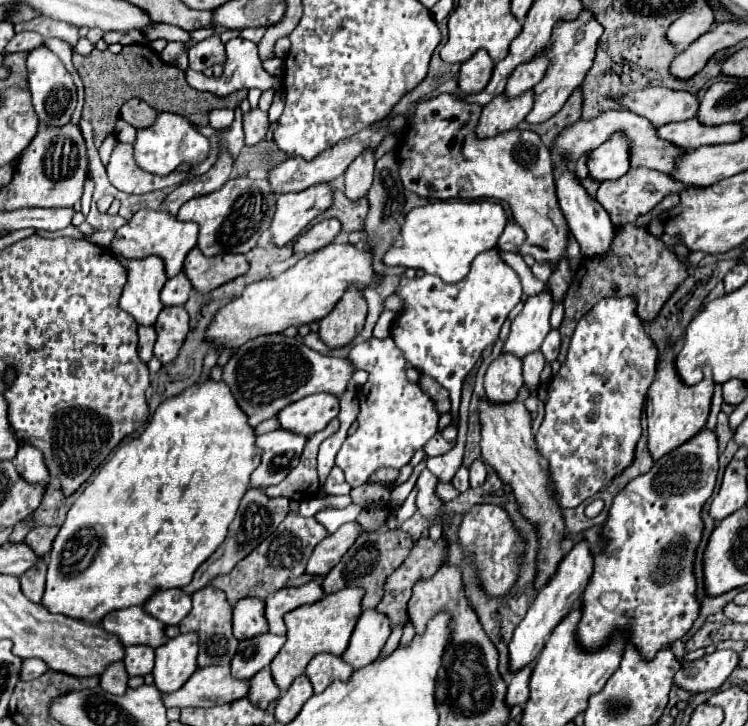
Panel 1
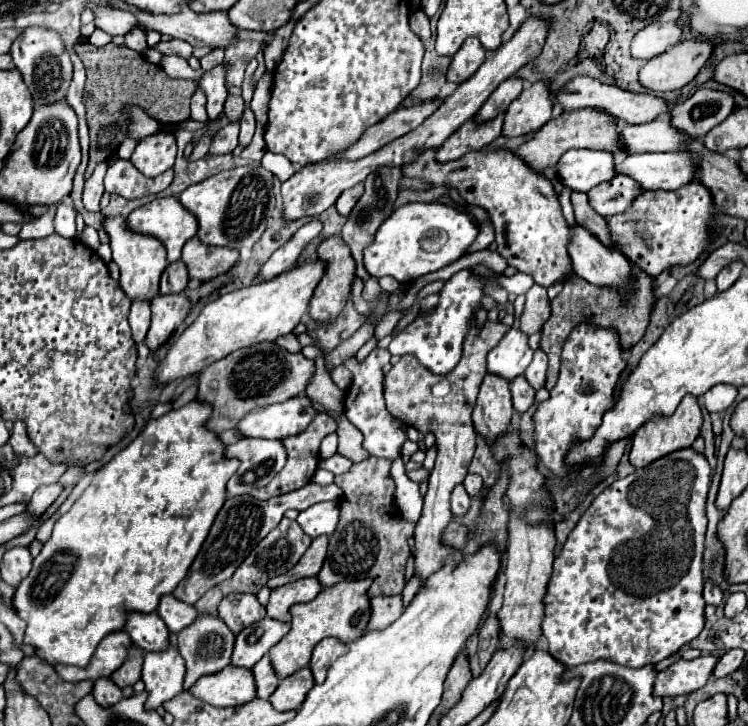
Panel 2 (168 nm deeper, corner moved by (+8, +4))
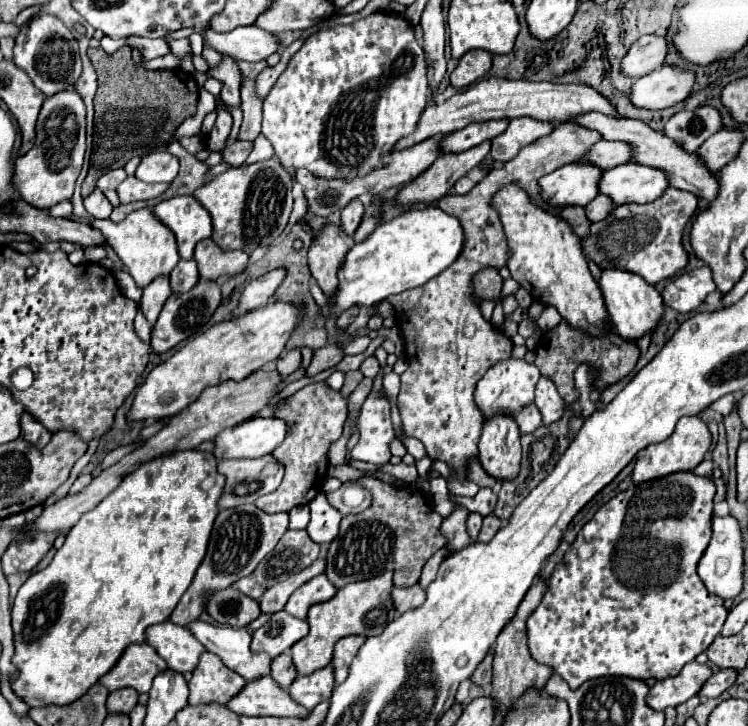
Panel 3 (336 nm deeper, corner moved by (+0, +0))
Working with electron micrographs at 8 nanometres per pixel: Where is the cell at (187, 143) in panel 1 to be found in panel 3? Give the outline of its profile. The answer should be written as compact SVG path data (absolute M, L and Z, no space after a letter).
M155 151L141 159L135 177L145 183L171 183L179 173L179 159L169 151Z

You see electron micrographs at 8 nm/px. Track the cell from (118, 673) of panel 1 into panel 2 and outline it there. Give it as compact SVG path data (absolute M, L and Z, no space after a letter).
M99 679L99 681L95 681L93 697L95 697L95 701L97 701L103 709L107 709L107 707L119 703L121 697L123 697L123 693L119 691L119 687L113 685L111 679Z

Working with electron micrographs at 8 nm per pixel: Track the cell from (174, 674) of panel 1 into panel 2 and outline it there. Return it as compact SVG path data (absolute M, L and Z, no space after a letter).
M169 649L163 653L147 653L143 659L143 683L149 693L145 709L157 709L165 701L173 699L183 691L183 657L179 657L177 649Z

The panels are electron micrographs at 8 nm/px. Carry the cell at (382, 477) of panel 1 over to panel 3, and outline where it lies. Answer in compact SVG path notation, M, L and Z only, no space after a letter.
M361 477L355 483L365 487L373 501L363 513L343 517L341 531L335 541L331 541L327 553L327 579L339 589L347 583L393 571L395 587L415 585L425 561L447 543L439 533L441 515L435 513L427 497L413 487L391 487L377 477Z

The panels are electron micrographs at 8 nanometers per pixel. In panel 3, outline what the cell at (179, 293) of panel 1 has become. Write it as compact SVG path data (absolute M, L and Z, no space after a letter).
M181 259L169 275L173 293L187 293L189 289L193 289L197 285L197 281L199 281L199 271L197 271L197 263L193 259L189 259L189 261Z

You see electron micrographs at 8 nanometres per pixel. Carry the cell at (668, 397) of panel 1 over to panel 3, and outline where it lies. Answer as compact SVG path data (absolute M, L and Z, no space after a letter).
M697 415L681 417L669 439L665 439L661 443L651 443L643 451L639 451L639 455L635 459L635 469L633 469L633 481L643 483L643 481L663 477L663 475L675 473L675 471L695 469L703 461L709 445L711 445L711 433L709 433L707 425L703 423L703 419Z

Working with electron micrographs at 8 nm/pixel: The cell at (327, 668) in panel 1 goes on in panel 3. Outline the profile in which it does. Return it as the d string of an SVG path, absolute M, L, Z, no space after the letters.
M351 635L351 637L343 637L335 643L335 651L333 651L333 659L331 659L333 673L335 673L335 685L345 681L349 663L355 657L355 653L359 651L359 647L363 645L363 641L365 641L365 637Z

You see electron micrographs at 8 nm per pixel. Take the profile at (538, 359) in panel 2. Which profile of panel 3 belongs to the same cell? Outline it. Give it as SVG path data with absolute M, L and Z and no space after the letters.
M549 377L539 379L537 389L535 389L535 405L539 407L539 411L543 415L543 425L549 425L563 415L565 401L557 393L557 389Z

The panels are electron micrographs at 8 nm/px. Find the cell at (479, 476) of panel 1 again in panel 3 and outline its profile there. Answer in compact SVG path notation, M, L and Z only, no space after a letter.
M483 487L483 489L479 489L479 493L475 495L475 497L463 497L463 505L469 509L469 511L475 511L475 513L479 513L479 515L489 515L491 511L493 511L493 507L495 507L495 501L497 501L497 495L491 491L491 489L487 489L487 487Z

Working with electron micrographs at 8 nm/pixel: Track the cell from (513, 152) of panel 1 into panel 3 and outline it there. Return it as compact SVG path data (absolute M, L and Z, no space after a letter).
M507 183L499 189L491 199L491 207L497 209L505 227L511 249L511 257L507 261L511 277L527 289L533 299L557 307L569 325L585 329L591 335L603 333L607 321L605 301L599 285L589 273L581 239L575 235L571 225L567 225L567 221L563 221L557 213L549 213L533 203L533 199L517 183Z

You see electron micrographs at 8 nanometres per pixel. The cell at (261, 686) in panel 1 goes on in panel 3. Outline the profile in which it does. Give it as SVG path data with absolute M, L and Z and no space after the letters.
M281 653L279 657L275 657L271 661L271 677L283 689L287 689L293 683L293 679L297 677L297 671L293 667L293 661L291 661L291 655L289 653Z

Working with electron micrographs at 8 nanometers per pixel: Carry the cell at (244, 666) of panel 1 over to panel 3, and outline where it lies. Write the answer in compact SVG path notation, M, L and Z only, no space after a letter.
M285 611L273 613L271 621L267 621L253 633L251 651L277 657L285 653L291 645L295 645L299 639L303 639L307 631L309 631L307 621L299 621Z

